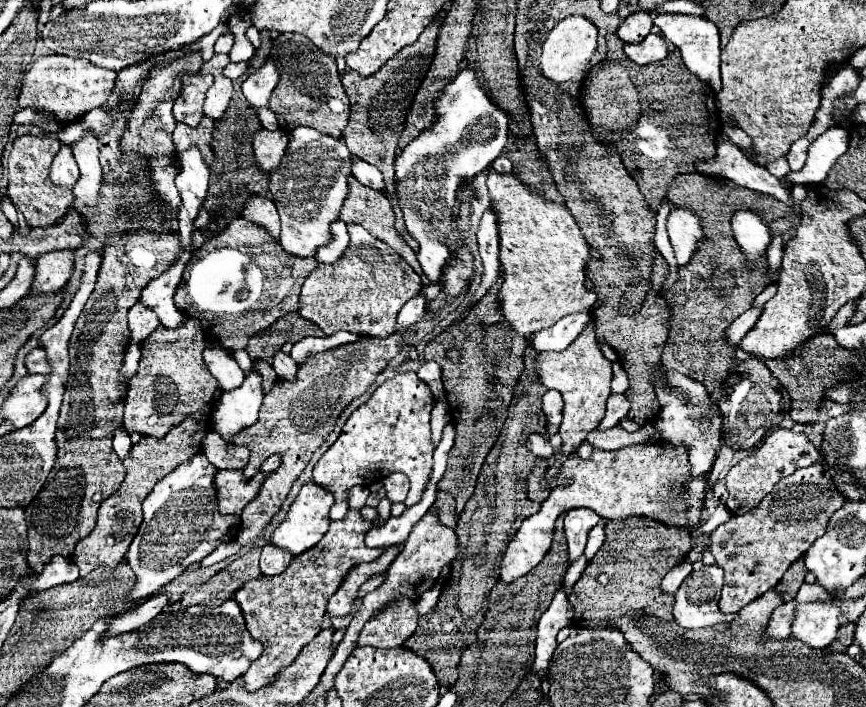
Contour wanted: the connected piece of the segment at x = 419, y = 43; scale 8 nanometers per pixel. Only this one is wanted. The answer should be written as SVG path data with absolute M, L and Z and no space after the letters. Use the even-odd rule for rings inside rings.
M435 19L431 23L431 27L427 27L419 39L415 41L415 45L403 47L403 51L399 51L399 55L395 55L395 59L389 59L375 75L369 77L361 77L355 71L347 71L341 77L343 89L349 97L351 103L351 117L347 127L343 129L343 139L349 147L349 151L355 157L363 157L367 163L375 165L383 177L385 177L385 195L391 199L393 203L393 211L395 211L395 229L399 231L399 235L415 249L419 251L419 243L407 233L405 223L403 223L403 213L399 207L399 201L395 197L395 171L393 171L393 161L397 157L397 141L399 135L405 129L405 119L407 119L407 111L413 103L413 97L419 89L419 83L415 81L423 81L429 63L433 59L435 53L435 39L439 33L439 25L441 21Z

